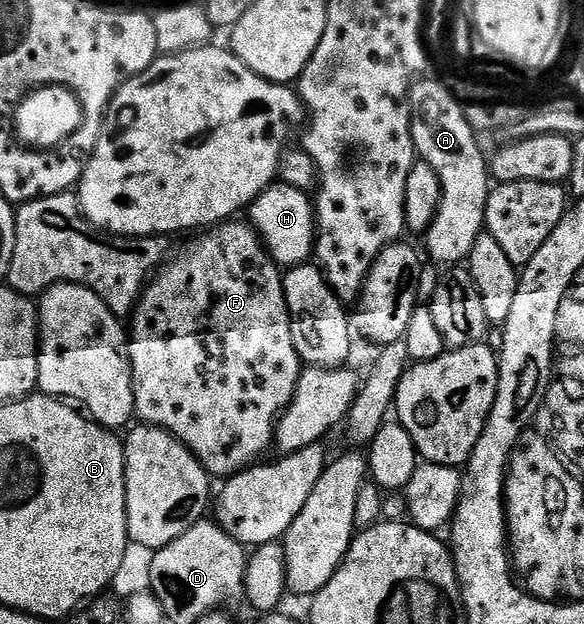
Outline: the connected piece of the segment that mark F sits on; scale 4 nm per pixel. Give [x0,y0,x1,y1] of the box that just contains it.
[128,221,303,477]

